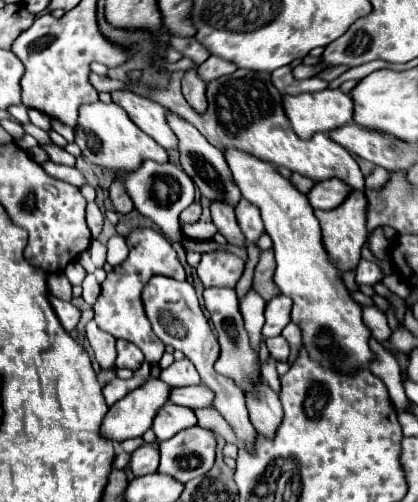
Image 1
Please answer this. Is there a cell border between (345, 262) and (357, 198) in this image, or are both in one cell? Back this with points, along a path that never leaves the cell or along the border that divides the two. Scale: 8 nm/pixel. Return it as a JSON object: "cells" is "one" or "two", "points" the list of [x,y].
{"cells":"one","points":[[349,262],[355,246]]}

